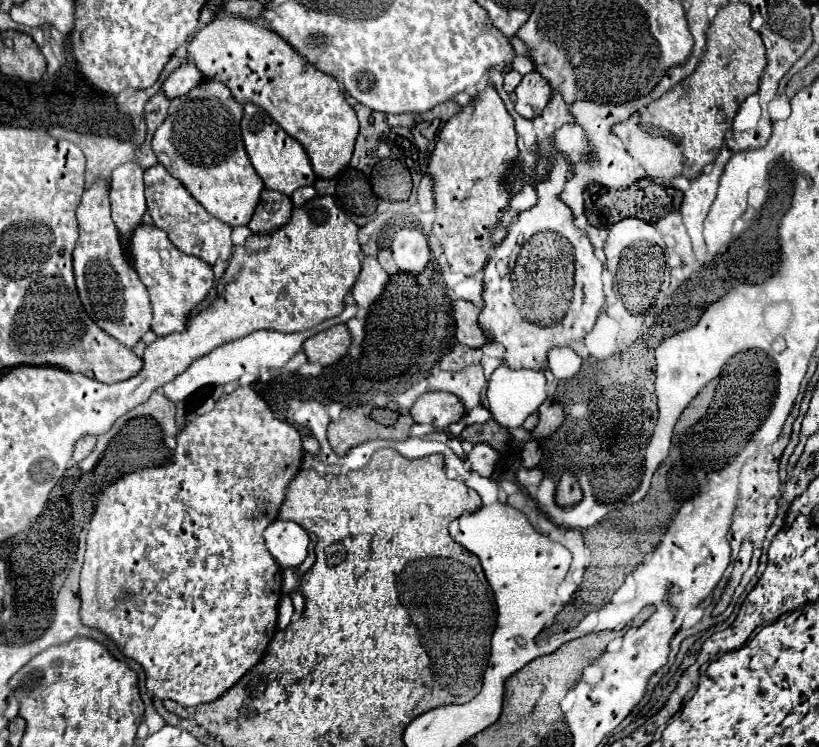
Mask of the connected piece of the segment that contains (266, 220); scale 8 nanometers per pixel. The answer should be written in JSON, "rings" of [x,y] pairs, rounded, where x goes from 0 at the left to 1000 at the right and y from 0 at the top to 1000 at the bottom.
{"rings":[[[322,253],[317,261],[317,272],[308,296],[303,299],[308,312],[327,312],[337,309],[347,299],[352,299],[357,288],[357,269],[352,261]]]}

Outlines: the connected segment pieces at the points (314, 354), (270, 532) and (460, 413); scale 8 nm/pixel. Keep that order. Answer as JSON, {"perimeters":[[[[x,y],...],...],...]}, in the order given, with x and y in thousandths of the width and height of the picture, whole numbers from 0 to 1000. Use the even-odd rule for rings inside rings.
{"perimeters":[[[[422,435],[403,438],[379,454],[371,456],[371,473],[376,475],[379,486],[391,486],[393,491],[400,491],[410,483],[415,483],[430,462],[430,448]]],[[[337,695],[322,711],[322,722],[325,735],[330,738],[342,762],[364,762],[364,756],[371,754],[379,722],[364,700]]],[[[518,526],[501,548],[508,566],[547,572],[567,558],[567,539],[552,526]]]]}

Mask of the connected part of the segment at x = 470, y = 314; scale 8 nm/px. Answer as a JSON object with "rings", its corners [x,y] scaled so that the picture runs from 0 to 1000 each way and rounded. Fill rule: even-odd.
{"rings":[[[554,403],[554,427],[557,427],[557,454],[571,465],[589,465],[598,459],[596,448],[584,432],[586,414],[574,403]]]}

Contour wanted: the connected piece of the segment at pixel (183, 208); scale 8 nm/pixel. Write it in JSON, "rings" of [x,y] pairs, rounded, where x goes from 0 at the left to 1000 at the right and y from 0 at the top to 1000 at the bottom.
{"rings":[[[195,218],[176,229],[176,245],[178,245],[178,274],[186,288],[186,296],[190,304],[200,307],[205,312],[205,320],[225,339],[237,341],[256,355],[264,352],[264,347],[278,347],[283,341],[283,304],[271,299],[269,293],[259,290],[230,256],[227,250],[212,240]]]}

